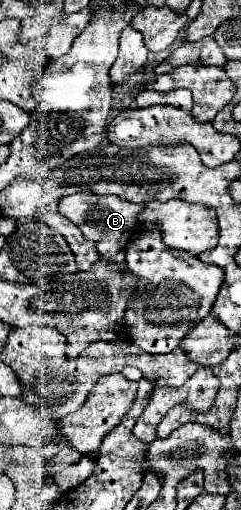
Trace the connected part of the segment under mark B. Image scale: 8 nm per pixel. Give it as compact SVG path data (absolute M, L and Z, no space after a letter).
M90 191L64 197L58 203L60 215L64 215L68 221L78 225L84 237L94 241L98 253L106 259L116 257L126 247L126 243L134 237L134 233L138 231L138 215L144 207L146 207L144 203L128 203L116 195L94 195Z

